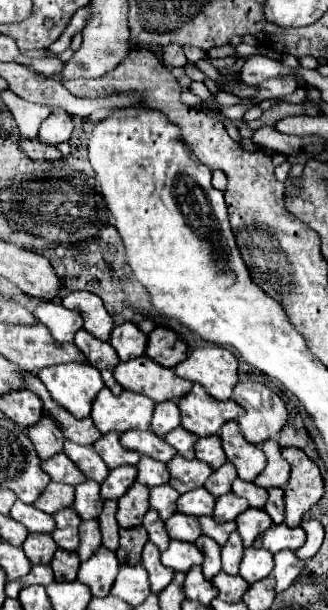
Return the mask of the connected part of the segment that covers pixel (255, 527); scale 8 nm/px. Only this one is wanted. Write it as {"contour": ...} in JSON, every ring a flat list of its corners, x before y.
{"contour":[[250,507,236,517,236,525,238,525,238,533,244,541,244,547,250,547,260,533,264,533,266,529,272,527,272,519,268,517,268,513,264,509]]}

